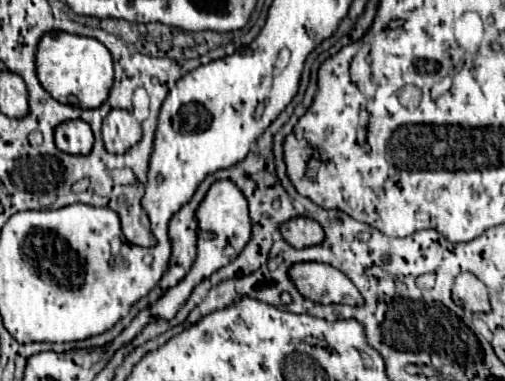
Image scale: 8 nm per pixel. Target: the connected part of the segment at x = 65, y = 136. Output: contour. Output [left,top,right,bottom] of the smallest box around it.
[55,121,93,155]

